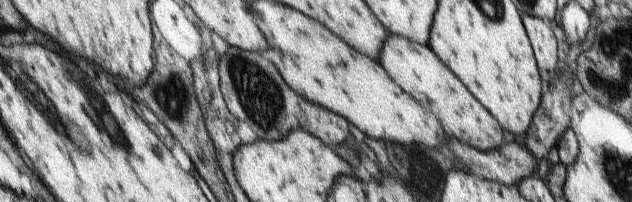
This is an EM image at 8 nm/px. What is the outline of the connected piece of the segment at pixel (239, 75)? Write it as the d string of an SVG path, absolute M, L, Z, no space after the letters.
M229 46L228 52L220 60L220 88L228 110L238 121L246 122L258 139L281 140L294 128L302 128L314 133L324 144L336 145L350 140L348 122L342 116L310 104L294 90L290 90L290 86L278 74L276 66L259 52Z

